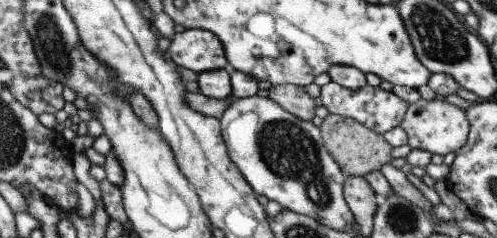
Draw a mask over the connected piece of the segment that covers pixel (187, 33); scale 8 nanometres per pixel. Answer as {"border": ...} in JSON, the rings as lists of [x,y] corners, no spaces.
{"border":[[[186,29],[171,39],[170,59],[180,67],[196,72],[229,69],[219,38],[204,29]]]}

